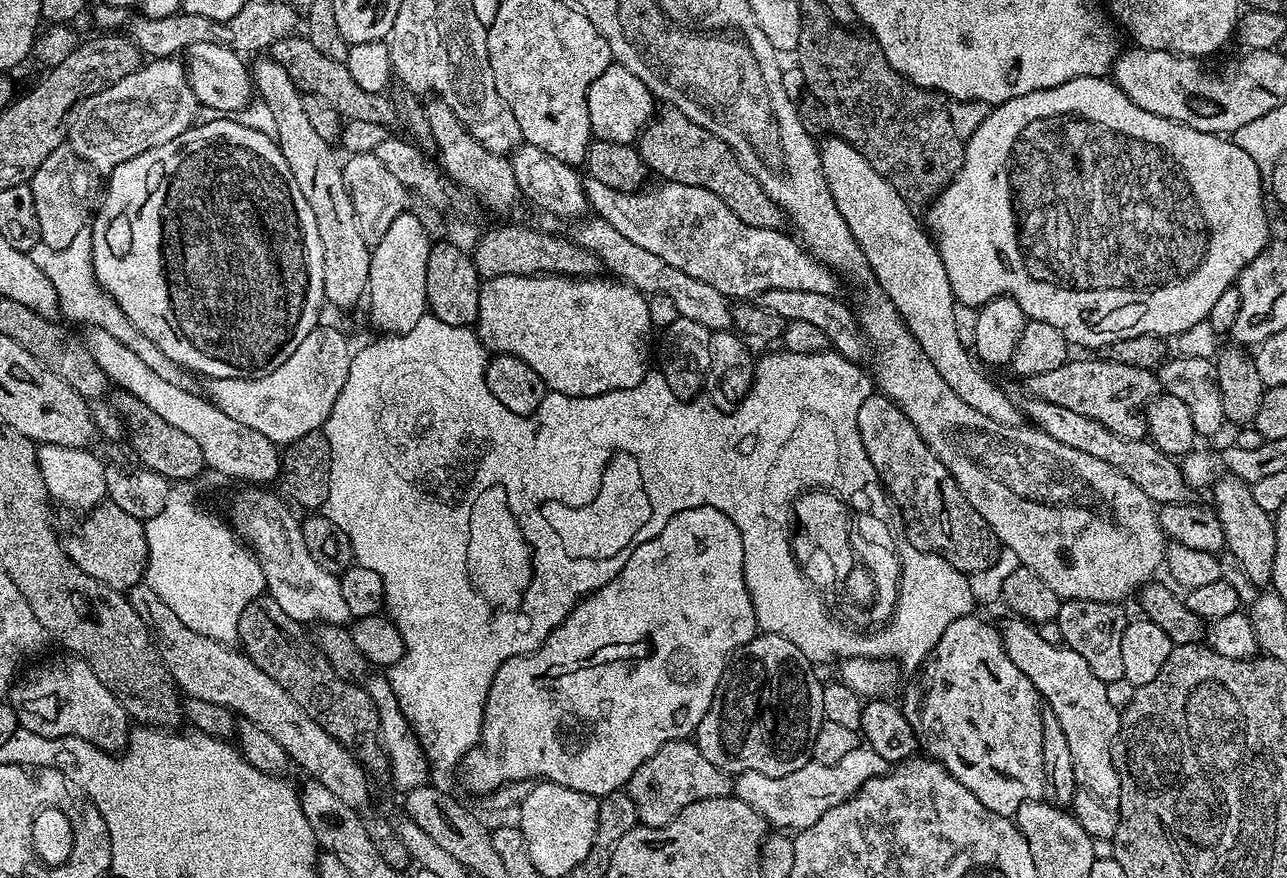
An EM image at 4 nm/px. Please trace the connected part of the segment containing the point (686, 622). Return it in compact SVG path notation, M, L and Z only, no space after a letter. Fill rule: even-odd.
M698 506L697 508L687 508L678 514L674 514L674 518L670 518L670 522L666 522L666 526L662 526L662 530L650 542L642 542L642 546L638 546L634 550L634 554L630 554L630 558L626 558L626 566L622 566L622 570L618 570L618 574L614 578L610 578L610 582L606 582L606 586L602 586L597 592L592 592L585 596L564 622L560 624L549 636L544 639L544 643L540 647L528 652L524 656L515 656L506 662L502 662L502 666L498 666L498 674L494 674L494 682L490 684L490 694L486 698L486 706L484 707L484 721L482 722L482 730L480 731L479 745L472 749L462 761L462 769L464 768L464 780L468 783L468 788L472 792L488 792L495 793L496 789L504 787L505 784L511 784L513 780L527 780L536 782L543 778L545 781L553 784L561 784L570 790L578 790L582 794L590 794L597 798L604 797L611 792L621 791L627 785L628 779L634 774L634 770L638 770L638 766L642 766L642 762L646 762L646 758L650 758L659 748L668 740L683 740L691 737L695 733L698 722L702 722L702 718L710 710L710 702L714 698L714 690L718 686L718 682L724 673L724 666L728 663L729 656L735 648L739 648L741 644L745 644L748 640L753 640L758 635L756 619L754 618L754 606L750 602L750 594L746 590L746 578L744 577L744 555L742 554L742 534L738 534L738 526L734 526L734 522L730 522L730 518L726 518L726 514L722 514L722 510L714 510L714 506Z

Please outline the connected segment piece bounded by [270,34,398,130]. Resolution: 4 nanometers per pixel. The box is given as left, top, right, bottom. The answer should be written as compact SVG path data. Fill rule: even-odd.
M293 34L274 42L270 56L278 62L278 66L282 66L282 70L286 70L286 74L290 74L301 93L313 92L326 98L326 102L330 102L330 106L334 106L334 110L338 110L338 114L345 121L362 119L366 123L376 123L385 130L391 129L392 123L397 123L398 117L391 95L383 91L370 93L369 90L362 90L350 76L345 61L326 58L326 54L313 46L307 35Z

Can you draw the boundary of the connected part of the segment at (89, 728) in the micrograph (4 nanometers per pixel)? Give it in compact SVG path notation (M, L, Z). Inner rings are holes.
M60 654L57 660L48 660L33 672L26 672L10 689L10 703L19 727L39 736L48 736L51 740L59 736L77 736L96 748L127 748L130 728L120 724L120 715L123 717L126 712L122 702L102 686L98 674L94 674L94 670L90 670L88 663L79 656ZM99 724L109 724L112 728L99 728Z

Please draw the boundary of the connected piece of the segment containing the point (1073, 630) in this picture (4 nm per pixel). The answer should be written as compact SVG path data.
M1065 600L1060 605L1055 622L1061 631L1063 643L1074 654L1082 654L1086 658L1086 666L1094 670L1094 674L1103 684L1118 682L1124 679L1122 670L1122 634L1128 625L1129 613L1123 612L1120 604L1106 602L1090 602L1089 600Z

